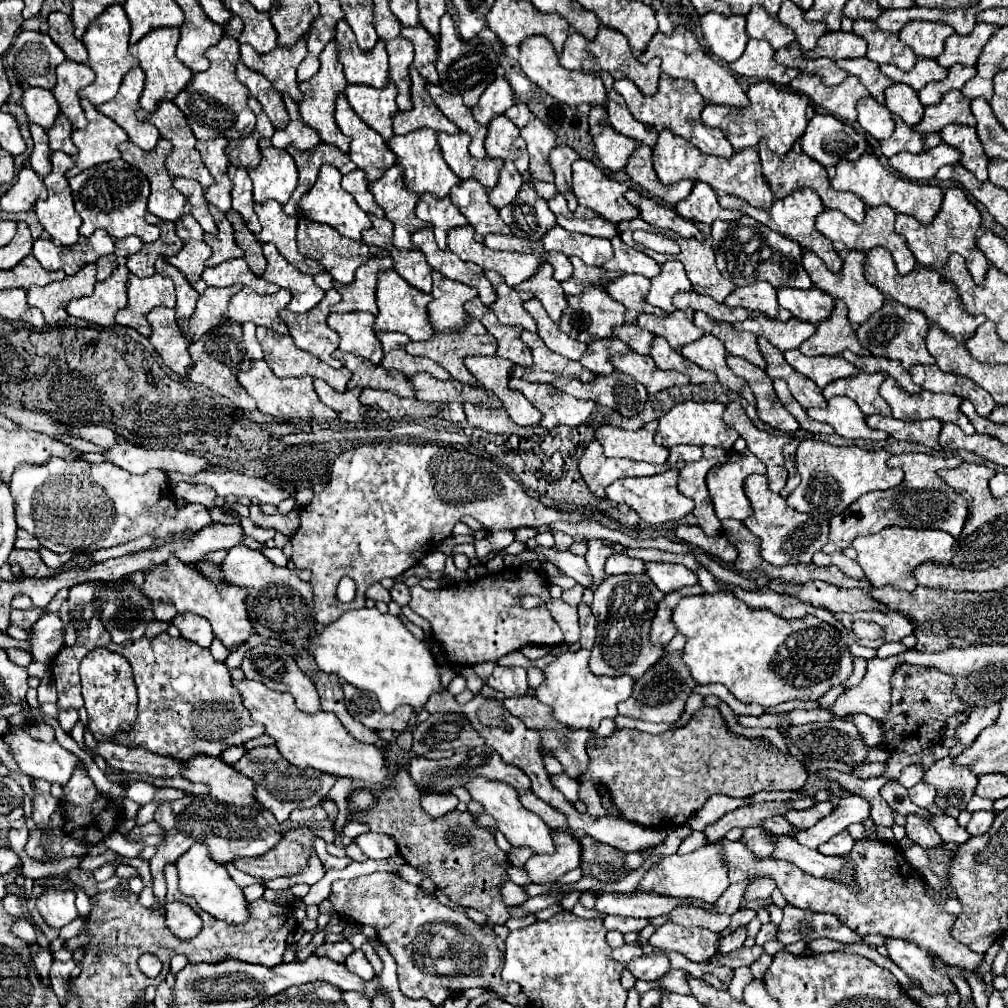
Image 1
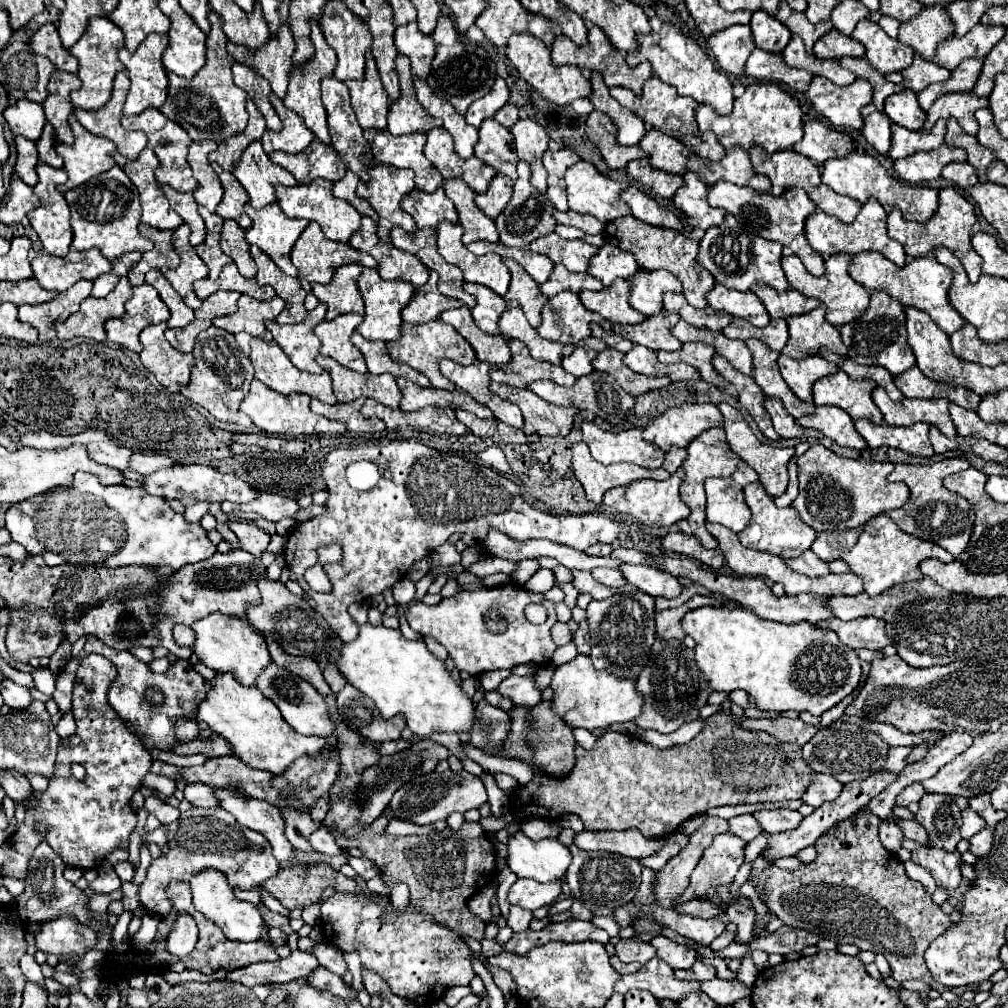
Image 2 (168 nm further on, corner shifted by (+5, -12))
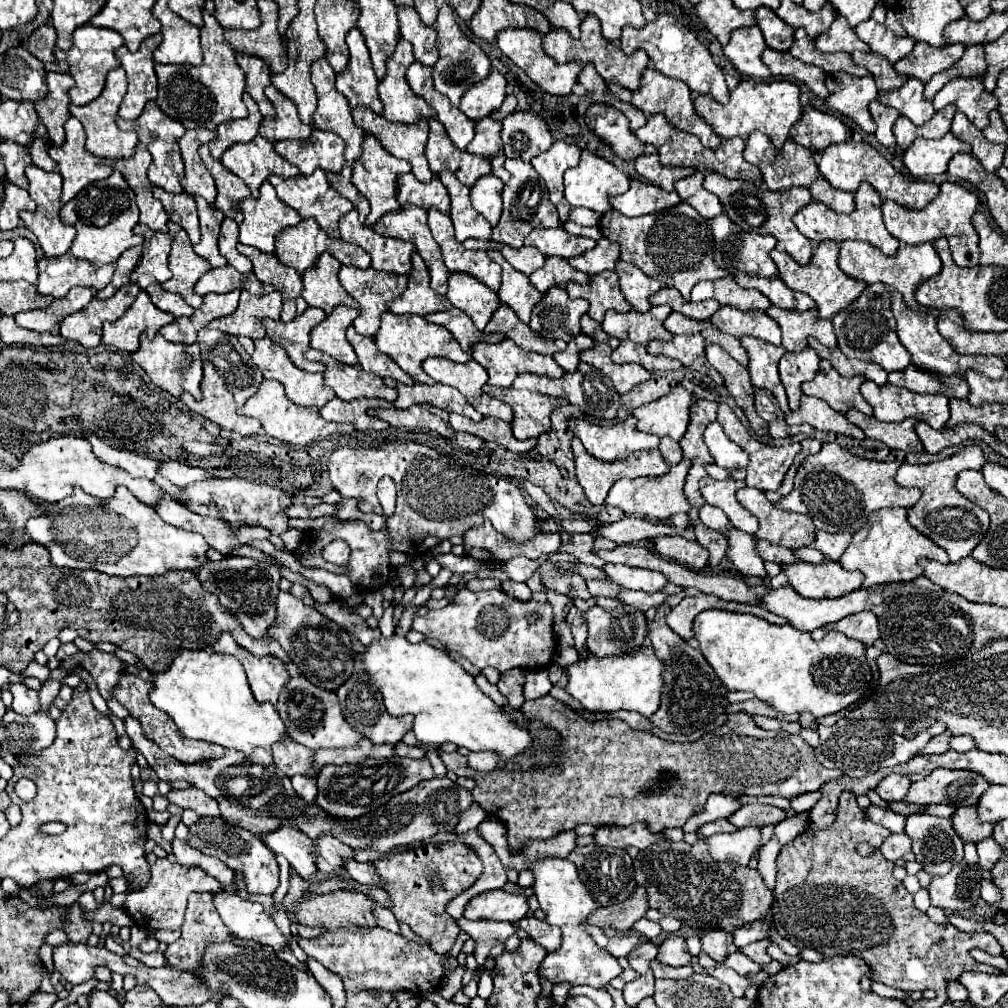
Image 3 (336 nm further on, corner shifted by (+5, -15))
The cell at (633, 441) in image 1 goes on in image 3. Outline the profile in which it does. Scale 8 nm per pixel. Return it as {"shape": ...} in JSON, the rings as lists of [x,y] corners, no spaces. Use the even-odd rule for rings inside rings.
{"shape":[[[628,415],[624,421],[602,427],[592,425],[582,419],[568,419],[568,427],[582,441],[586,451],[602,461],[624,459],[632,451],[650,451],[658,447],[658,437],[650,433],[640,433],[636,429],[636,417]]]}

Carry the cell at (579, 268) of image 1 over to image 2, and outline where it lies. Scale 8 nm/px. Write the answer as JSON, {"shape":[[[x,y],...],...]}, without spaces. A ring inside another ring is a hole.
{"shape":[[[556,264],[554,266],[554,272],[550,276],[550,280],[546,284],[540,284],[540,290],[546,298],[554,298],[556,294],[564,292],[564,290],[570,290],[570,284],[568,284],[568,278],[570,278],[570,270],[562,264]]]}

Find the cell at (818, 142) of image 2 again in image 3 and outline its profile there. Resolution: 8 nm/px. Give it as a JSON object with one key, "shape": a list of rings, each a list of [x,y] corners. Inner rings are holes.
{"shape":[[[812,109],[804,111],[800,121],[790,131],[792,139],[816,153],[824,151],[832,143],[842,143],[848,139],[848,127],[834,115]]]}

